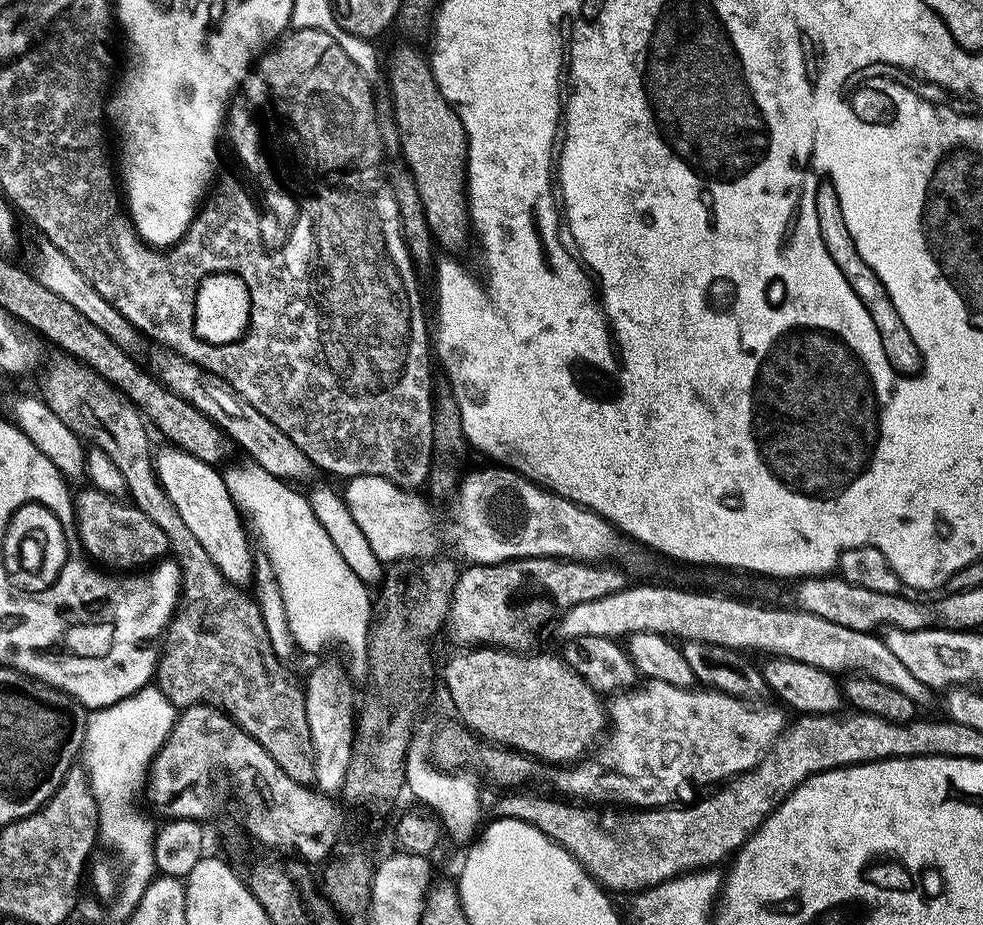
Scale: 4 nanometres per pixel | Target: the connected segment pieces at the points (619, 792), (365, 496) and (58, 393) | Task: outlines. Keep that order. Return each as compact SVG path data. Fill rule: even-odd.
M657 680L647 681L643 686L644 692L629 690L613 695L607 701L610 731L590 758L561 767L557 771L560 773L556 776L556 788L561 792L561 797L571 798L576 802L622 800L634 807L631 808L634 810L663 810L684 806L697 799L696 788L711 789L713 786L723 785L741 776L743 772L758 767L764 761L764 755L786 731L784 716L779 712L779 707L753 707L749 701L715 690L679 688Z
M377 475L355 476L347 484L346 504L372 550L386 566L401 559L432 560L441 553L434 512L419 493L400 488Z
M60 359L62 360L44 376L43 401L76 436L83 438L92 448L102 450L106 458L110 458L110 462L114 462L114 466L122 470L122 478L126 478L131 503L140 508L146 514L146 518L157 523L166 534L166 538L170 538L171 559L180 567L182 573L180 604L176 607L176 615L168 623L160 662L156 665L155 683L177 710L185 710L195 704L219 705L238 727L262 744L263 749L278 762L278 766L290 778L303 785L315 785L316 750L306 710L308 698L301 681L299 684L298 681L291 680L284 669L287 668L285 661L276 657L260 605L249 593L248 596L244 593L247 591L241 585L232 584L224 577L222 570L214 566L210 554L206 554L202 542L198 542L198 538L194 538L193 532L186 527L186 522L182 522L182 514L178 514L174 502L170 502L166 490L156 476L154 447L152 448L152 440L148 437L149 425L140 409L128 396L117 391L112 384L79 360Z

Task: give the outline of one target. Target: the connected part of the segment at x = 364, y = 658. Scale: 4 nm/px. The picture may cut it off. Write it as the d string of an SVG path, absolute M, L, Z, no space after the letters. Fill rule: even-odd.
M255 466L247 467L225 471L223 478L233 500L250 521L254 532L256 527L256 532L264 543L263 555L274 566L292 632L304 632L304 640L312 640L312 612L316 612L316 632L320 632L316 640L324 640L326 650L352 638L356 642L350 648L354 658L352 666L350 664L351 673L365 675L369 671L373 593L350 570L330 540L330 535L315 516L309 497L304 492L295 492L291 483L266 474L266 470ZM324 620L328 620L328 624L324 624ZM324 628L328 628L328 632L324 632Z

